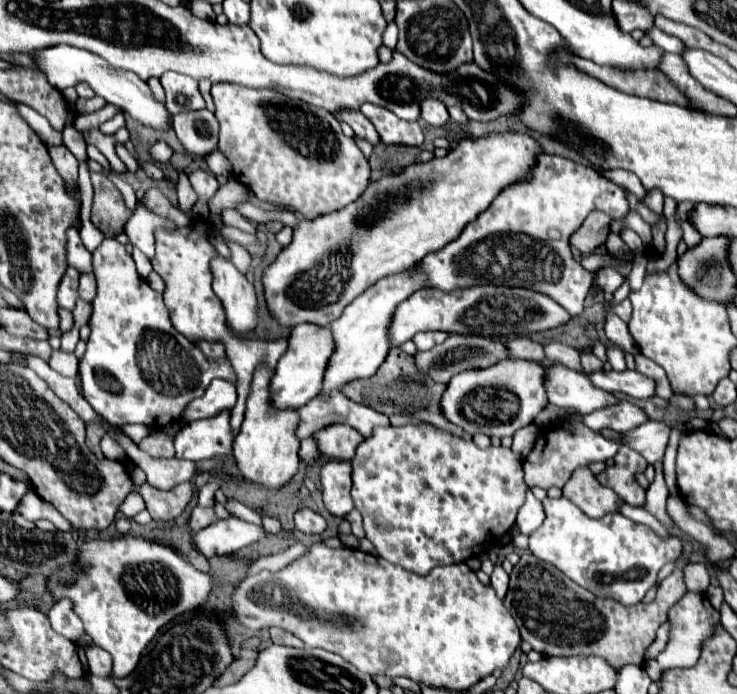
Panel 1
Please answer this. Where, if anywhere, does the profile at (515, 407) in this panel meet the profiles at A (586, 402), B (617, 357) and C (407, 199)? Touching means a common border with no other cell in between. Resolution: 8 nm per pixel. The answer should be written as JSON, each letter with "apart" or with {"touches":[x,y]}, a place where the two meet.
{"A":{"touches":[543,385]},"B":"apart","C":"apart"}

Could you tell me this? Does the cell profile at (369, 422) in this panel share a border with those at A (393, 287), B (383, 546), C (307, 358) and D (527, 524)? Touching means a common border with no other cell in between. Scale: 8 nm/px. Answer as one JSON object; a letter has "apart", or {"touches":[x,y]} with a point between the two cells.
{"A":{"touches":[329,396]},"B":{"touches":[375,428]},"C":{"touches":[306,403]},"D":"apart"}

